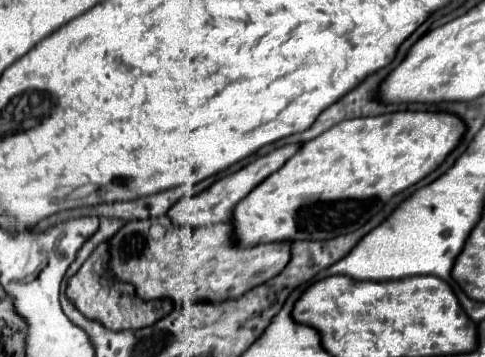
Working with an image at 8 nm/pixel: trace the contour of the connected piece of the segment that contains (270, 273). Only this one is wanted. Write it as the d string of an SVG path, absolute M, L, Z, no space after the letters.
M167 218L167 234L161 240L149 238L149 230L145 230L143 222L147 220L131 220L111 238L109 268L117 280L131 282L137 296L145 300L171 298L175 304L185 306L193 302L223 302L239 298L251 288L277 276L291 260L287 240L241 248L233 238L231 222L189 228L177 226Z

